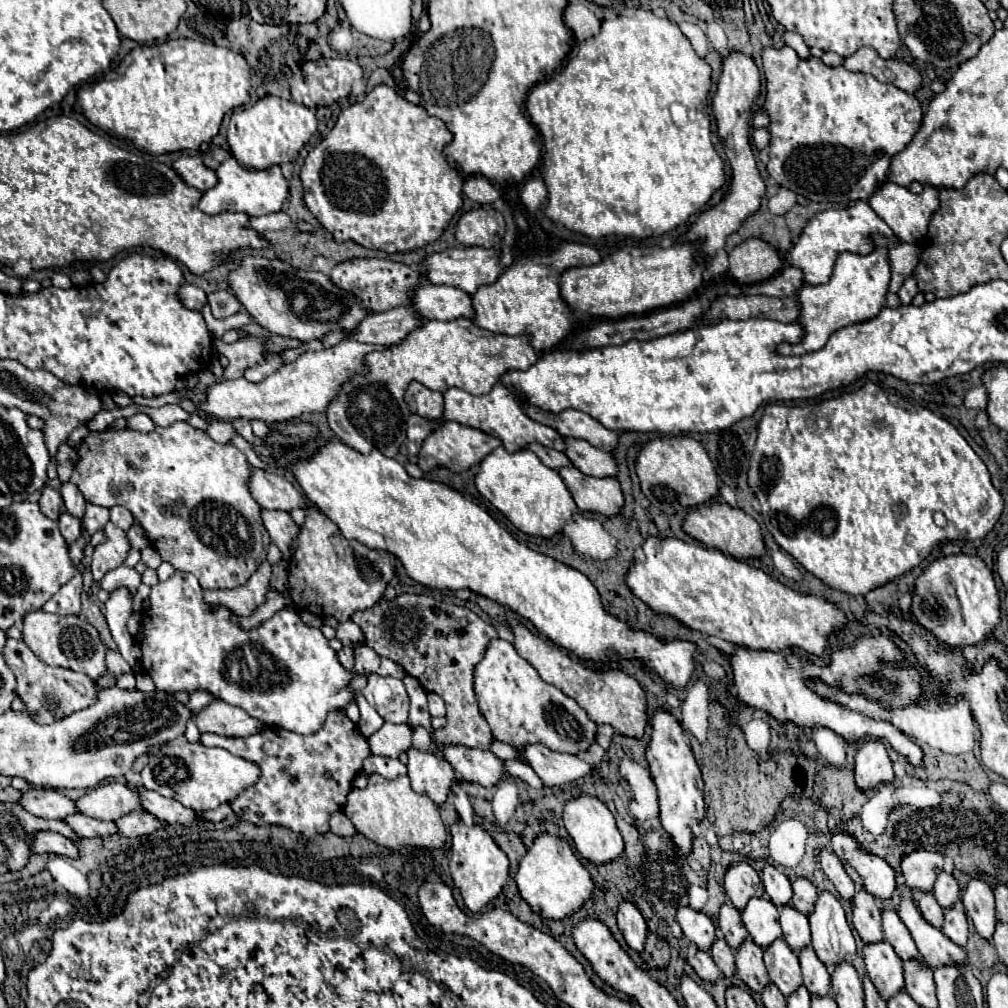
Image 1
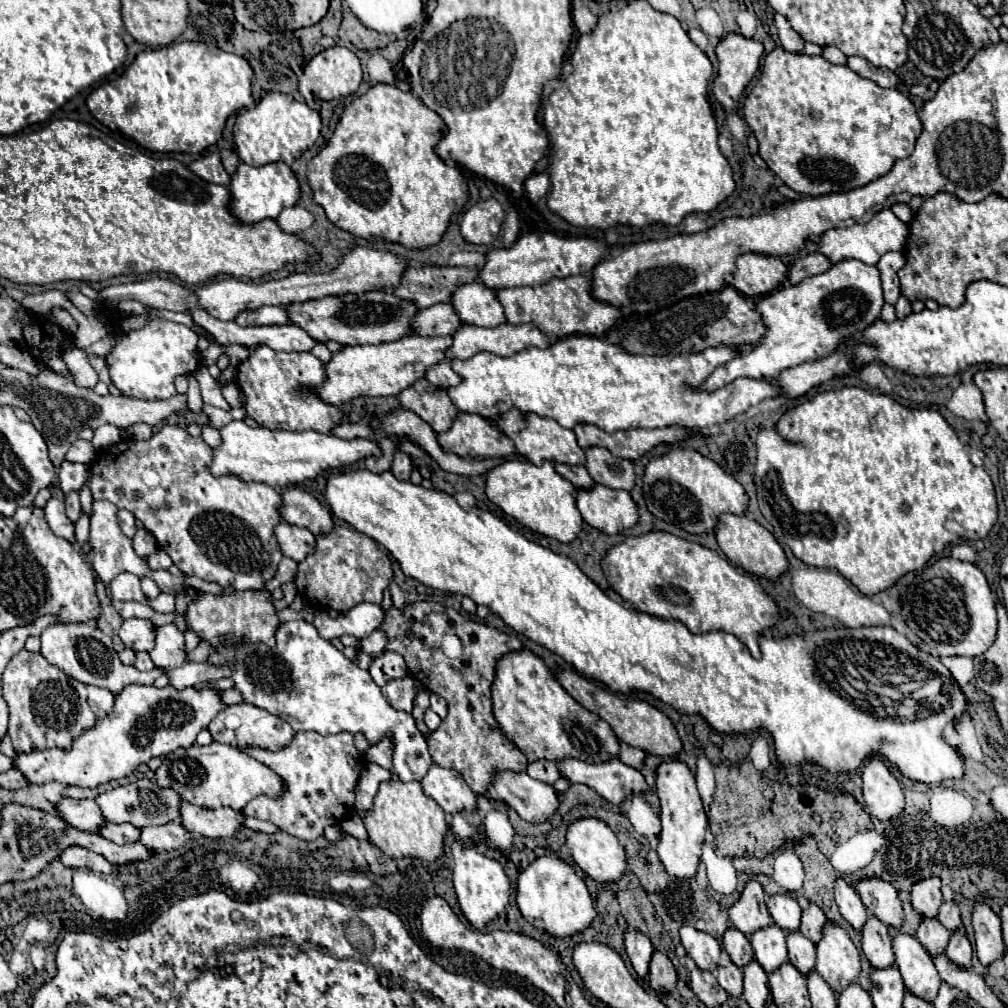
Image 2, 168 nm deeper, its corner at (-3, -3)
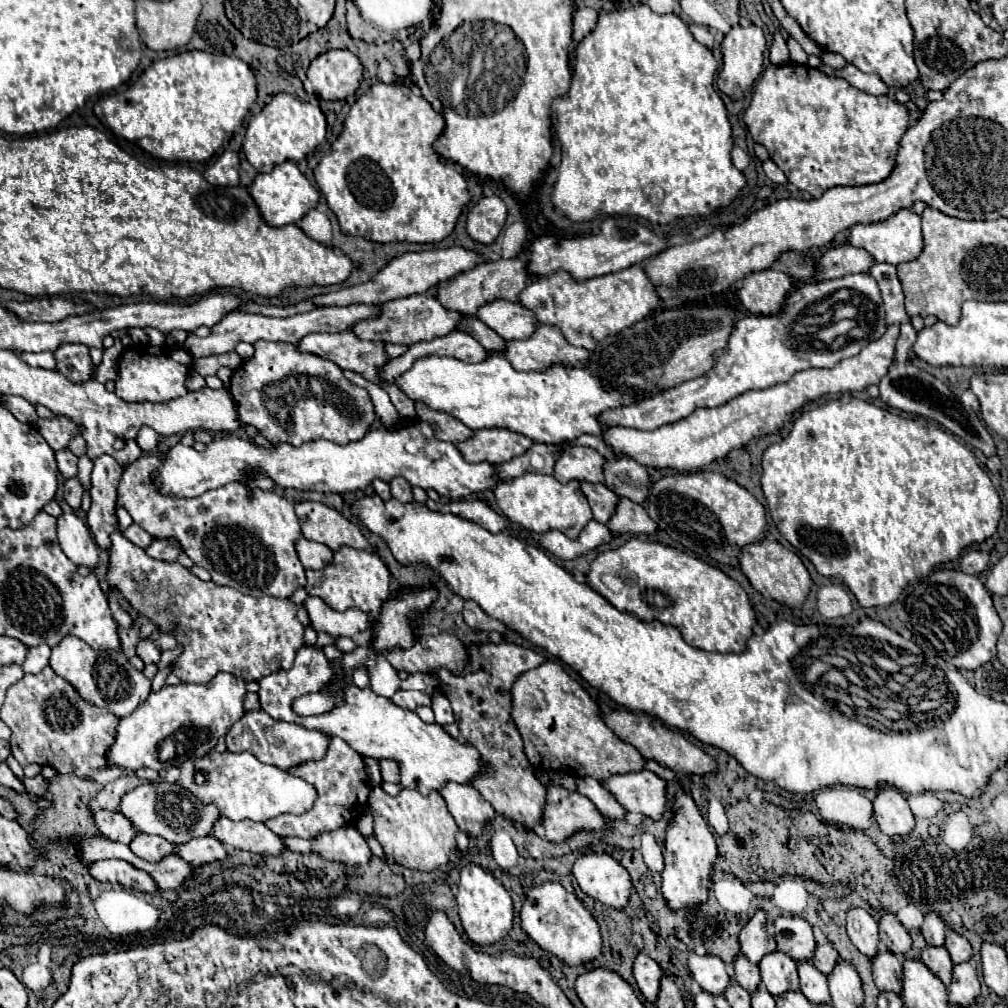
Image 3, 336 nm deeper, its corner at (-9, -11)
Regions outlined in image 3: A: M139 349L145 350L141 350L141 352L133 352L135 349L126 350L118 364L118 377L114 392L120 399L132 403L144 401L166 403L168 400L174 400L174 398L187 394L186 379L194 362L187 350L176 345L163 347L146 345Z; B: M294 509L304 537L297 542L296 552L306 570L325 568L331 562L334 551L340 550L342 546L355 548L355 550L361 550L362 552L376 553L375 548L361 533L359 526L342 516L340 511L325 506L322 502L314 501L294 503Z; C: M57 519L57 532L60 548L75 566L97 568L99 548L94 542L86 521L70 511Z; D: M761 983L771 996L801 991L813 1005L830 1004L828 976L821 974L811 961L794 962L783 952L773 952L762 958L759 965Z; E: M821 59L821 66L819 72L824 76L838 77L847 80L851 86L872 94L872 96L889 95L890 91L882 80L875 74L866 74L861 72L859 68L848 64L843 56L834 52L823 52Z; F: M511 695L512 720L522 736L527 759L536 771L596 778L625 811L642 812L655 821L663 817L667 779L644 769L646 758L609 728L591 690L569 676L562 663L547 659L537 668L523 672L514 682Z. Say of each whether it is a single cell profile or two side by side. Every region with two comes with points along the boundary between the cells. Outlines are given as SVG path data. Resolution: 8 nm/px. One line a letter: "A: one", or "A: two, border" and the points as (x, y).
A: one
B: two, border (304, 538), (307, 537), (319, 541), (334, 550)
C: one
D: two, border (797, 963), (796, 970), (800, 990)
E: two, border (821, 63), (825, 63), (831, 68), (843, 67), (847, 64)
F: two, border (643, 769), (616, 773), (601, 781)

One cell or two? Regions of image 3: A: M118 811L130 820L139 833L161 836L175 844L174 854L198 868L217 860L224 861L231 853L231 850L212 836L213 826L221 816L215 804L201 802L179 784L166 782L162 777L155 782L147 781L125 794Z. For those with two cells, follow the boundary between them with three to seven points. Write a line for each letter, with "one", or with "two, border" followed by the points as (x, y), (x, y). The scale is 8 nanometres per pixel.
A: two, border (211, 835), (193, 837), (176, 845)

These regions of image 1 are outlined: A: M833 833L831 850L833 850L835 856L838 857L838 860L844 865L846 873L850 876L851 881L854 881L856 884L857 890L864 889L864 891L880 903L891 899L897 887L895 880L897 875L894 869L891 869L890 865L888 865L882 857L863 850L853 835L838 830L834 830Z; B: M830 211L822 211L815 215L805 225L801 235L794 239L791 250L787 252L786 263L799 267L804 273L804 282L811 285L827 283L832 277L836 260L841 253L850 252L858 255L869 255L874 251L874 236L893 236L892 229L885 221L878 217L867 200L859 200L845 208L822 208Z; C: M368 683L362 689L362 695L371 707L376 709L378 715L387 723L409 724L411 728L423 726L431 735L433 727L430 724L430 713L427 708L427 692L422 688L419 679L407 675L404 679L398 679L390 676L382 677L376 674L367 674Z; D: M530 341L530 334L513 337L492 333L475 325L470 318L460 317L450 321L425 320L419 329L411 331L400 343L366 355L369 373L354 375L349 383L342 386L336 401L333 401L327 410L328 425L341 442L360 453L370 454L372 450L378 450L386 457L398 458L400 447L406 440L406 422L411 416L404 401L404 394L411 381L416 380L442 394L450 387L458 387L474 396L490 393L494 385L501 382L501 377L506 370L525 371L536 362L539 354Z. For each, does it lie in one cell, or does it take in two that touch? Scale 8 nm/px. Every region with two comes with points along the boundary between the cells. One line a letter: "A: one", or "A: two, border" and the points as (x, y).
A: one
B: one
C: two, border (401, 680), (409, 697), (408, 723)
D: one

